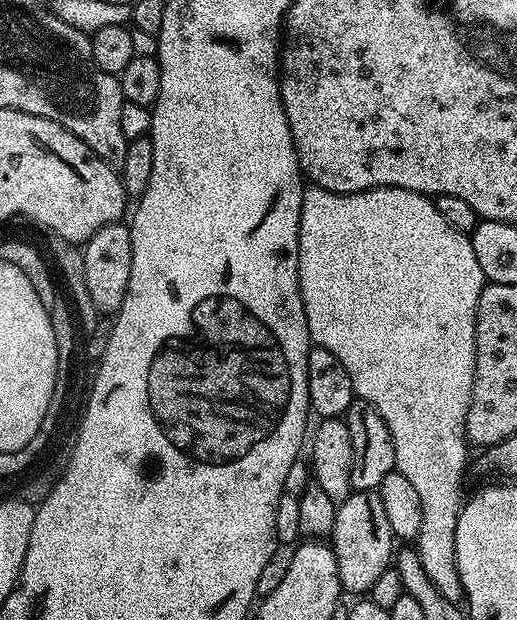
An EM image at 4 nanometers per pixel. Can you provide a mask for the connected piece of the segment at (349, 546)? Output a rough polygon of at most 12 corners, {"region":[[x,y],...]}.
{"region":[[377,490],[337,504],[343,592],[365,596],[396,555]]}

